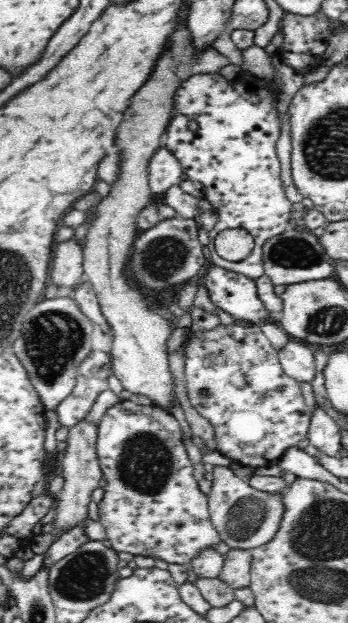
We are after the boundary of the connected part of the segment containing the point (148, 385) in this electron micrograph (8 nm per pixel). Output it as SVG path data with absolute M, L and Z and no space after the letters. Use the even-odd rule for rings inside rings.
M181 24L170 37L171 51L167 51L151 79L139 89L135 101L129 107L129 117L117 129L117 145L120 155L120 175L117 185L113 185L111 195L100 200L97 212L93 215L93 223L89 226L87 241L83 252L83 269L85 280L94 287L102 314L107 318L112 335L112 375L115 375L125 391L132 394L147 395L153 405L167 410L171 409L171 399L175 385L173 375L169 370L169 355L167 354L167 339L172 333L171 325L162 316L149 310L143 301L143 294L134 283L129 283L125 276L125 267L129 262L131 245L138 235L135 223L137 213L152 203L149 186L148 165L151 155L161 147L161 135L167 132L171 122L173 98L175 91L185 79L198 74L218 73L227 65L229 59L223 57L216 49L207 49L200 55L191 44L191 32Z

